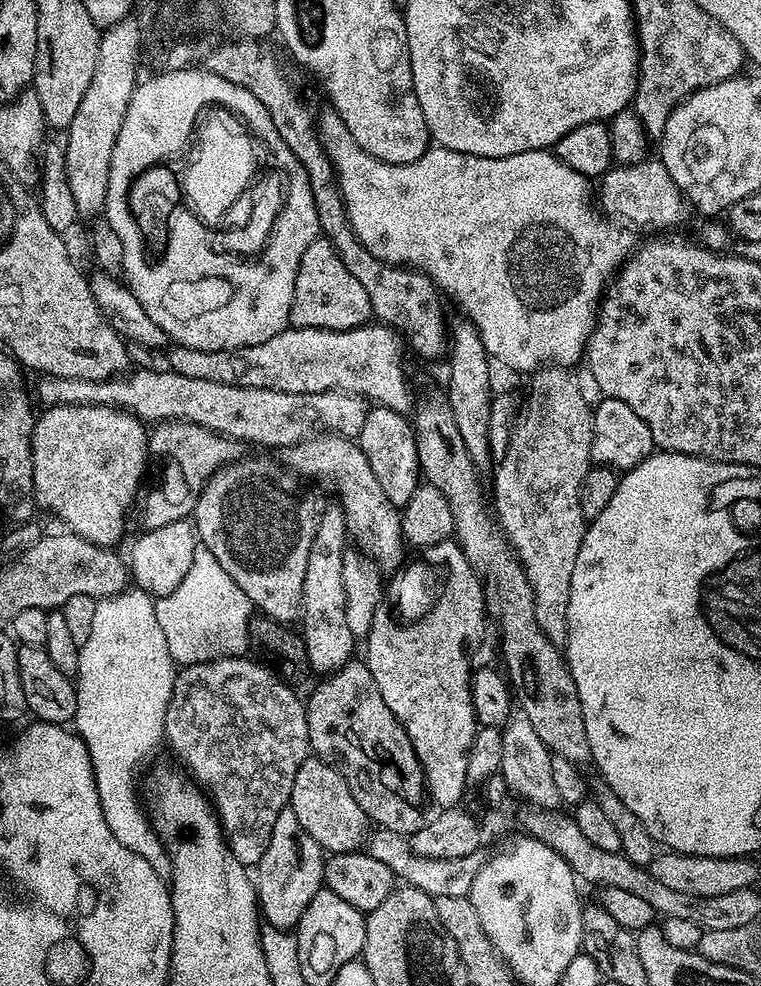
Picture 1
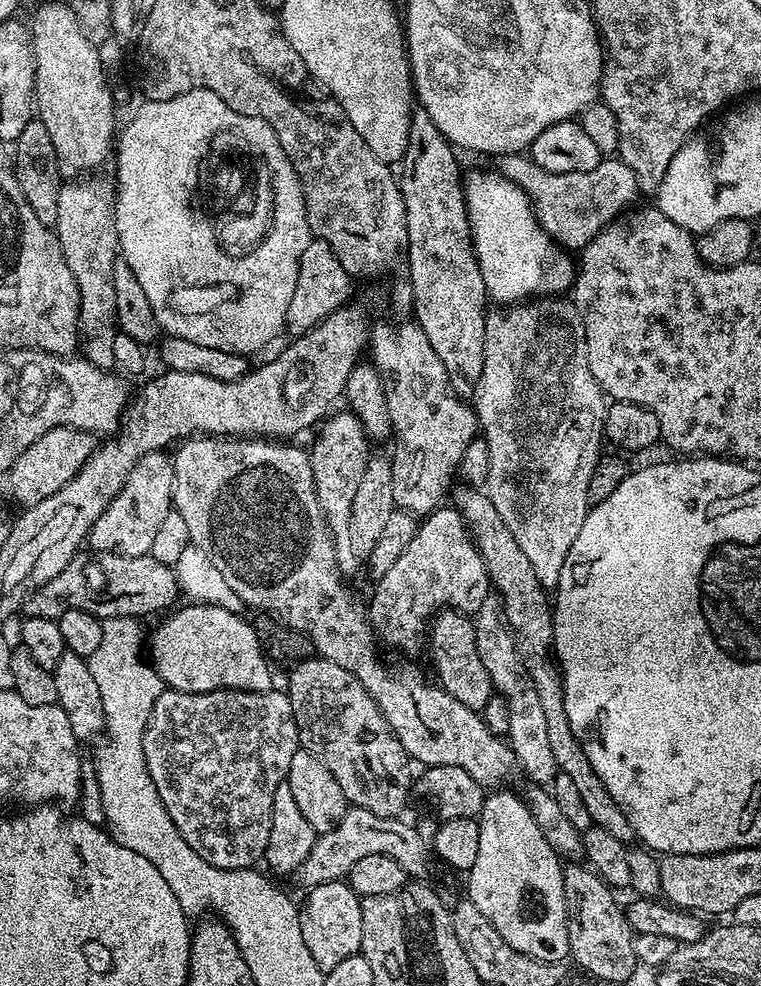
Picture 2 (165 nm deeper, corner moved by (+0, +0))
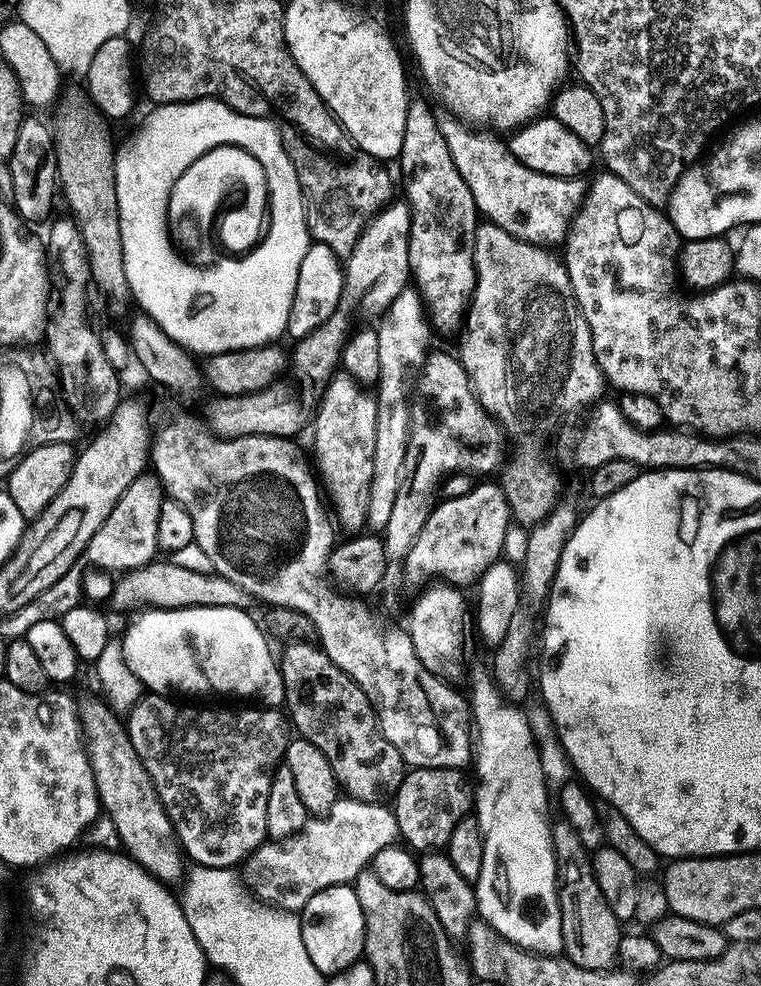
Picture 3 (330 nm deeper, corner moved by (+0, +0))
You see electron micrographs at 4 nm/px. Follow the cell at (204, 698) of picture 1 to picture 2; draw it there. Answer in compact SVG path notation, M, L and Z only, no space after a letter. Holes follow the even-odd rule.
M219 688L213 692L165 690L146 722L144 757L150 776L174 826L206 862L219 868L251 868L263 857L270 838L274 790L285 783L291 759L298 751L293 707L283 691L243 692Z

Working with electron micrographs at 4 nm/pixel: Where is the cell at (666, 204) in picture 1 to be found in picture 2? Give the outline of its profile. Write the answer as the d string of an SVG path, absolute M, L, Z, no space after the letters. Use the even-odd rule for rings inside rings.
M524 154L501 156L498 164L500 175L515 182L528 195L532 211L544 227L544 233L565 250L583 250L602 229L621 214L627 213L633 207L631 204L635 202L636 196L641 195L634 170L630 170L630 166L626 166L619 158L601 159L594 170L574 174L547 172Z

